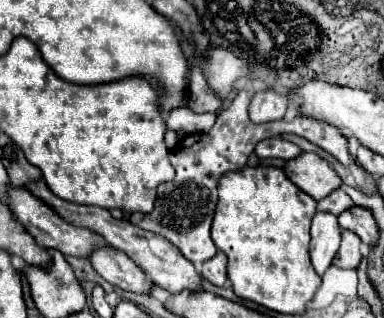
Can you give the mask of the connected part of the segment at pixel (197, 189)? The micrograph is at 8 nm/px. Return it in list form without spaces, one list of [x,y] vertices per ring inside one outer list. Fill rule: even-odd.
[[[247,82],[239,90],[231,106],[217,114],[217,120],[207,134],[203,136],[197,134],[197,142],[195,142],[195,134],[183,136],[177,142],[177,146],[169,152],[169,160],[177,174],[171,180],[171,184],[165,182],[157,188],[155,210],[151,214],[143,214],[143,212],[129,214],[131,224],[143,230],[161,234],[163,238],[173,242],[181,250],[181,254],[191,262],[205,262],[217,254],[217,246],[211,240],[211,222],[213,222],[213,212],[217,206],[217,180],[227,172],[239,172],[247,164],[247,158],[259,140],[273,138],[283,132],[291,132],[291,134],[295,132],[297,136],[303,136],[305,140],[317,144],[319,148],[335,156],[345,168],[351,168],[353,156],[349,154],[347,140],[341,136],[341,132],[335,132],[335,128],[331,128],[329,124],[307,120],[305,116],[297,116],[293,122],[281,120],[271,124],[269,122],[255,124],[249,120],[249,114],[247,114],[251,98],[253,98],[253,86]]]

